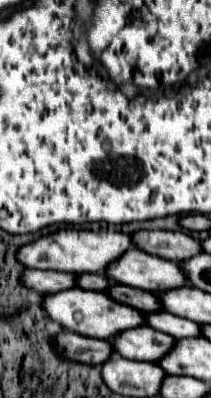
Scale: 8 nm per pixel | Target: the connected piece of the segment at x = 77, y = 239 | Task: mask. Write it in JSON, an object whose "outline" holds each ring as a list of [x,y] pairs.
{"outline":[[[58,230],[50,236],[42,236],[40,240],[26,244],[18,252],[18,260],[26,268],[38,268],[38,270],[60,270],[60,272],[104,272],[112,262],[116,262],[124,252],[128,252],[134,246],[132,236],[124,232],[114,230]]]}

